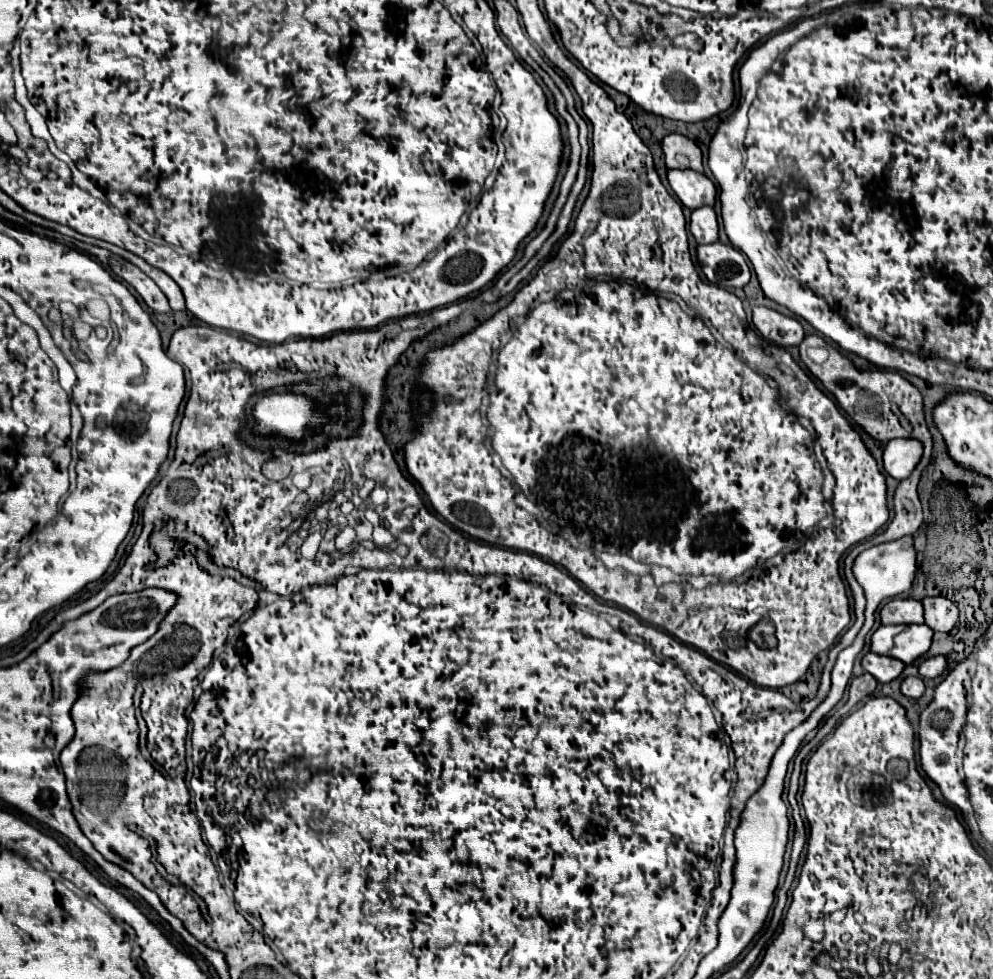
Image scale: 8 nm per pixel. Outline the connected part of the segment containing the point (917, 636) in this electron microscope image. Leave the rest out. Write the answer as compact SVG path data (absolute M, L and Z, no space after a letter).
M900 624L900 626L880 626L872 634L870 650L880 656L890 656L912 664L916 658L928 652L932 644L932 630L926 624Z

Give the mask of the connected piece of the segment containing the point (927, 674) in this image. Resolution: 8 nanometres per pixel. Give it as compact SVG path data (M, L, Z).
M934 656L934 658L926 658L922 664L920 664L920 676L922 678L936 678L944 672L946 668L946 658L944 656Z

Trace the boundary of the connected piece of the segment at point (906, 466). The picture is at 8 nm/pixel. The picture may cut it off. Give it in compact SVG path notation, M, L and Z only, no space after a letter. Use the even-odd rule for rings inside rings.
M894 440L884 448L884 470L894 480L904 480L910 476L914 466L920 462L922 444L918 440Z

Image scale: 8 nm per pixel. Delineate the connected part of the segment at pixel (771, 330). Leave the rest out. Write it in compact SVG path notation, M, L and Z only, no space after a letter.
M755 306L752 310L752 322L762 338L776 346L796 346L804 340L802 324L796 318L788 318L774 309Z

